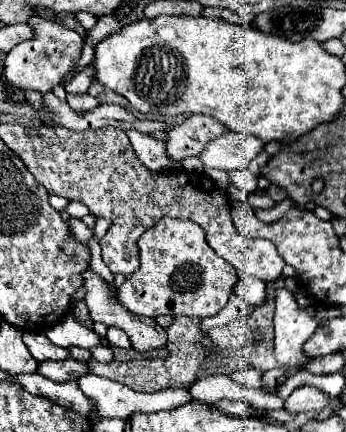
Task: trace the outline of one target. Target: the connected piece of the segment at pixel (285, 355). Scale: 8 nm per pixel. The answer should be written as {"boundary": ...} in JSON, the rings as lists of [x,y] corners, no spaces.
{"boundary":[[[278,288],[276,292],[274,352],[278,364],[286,368],[300,368],[306,362],[302,346],[320,324],[314,318],[314,308],[299,308],[293,295],[286,288]]]}

